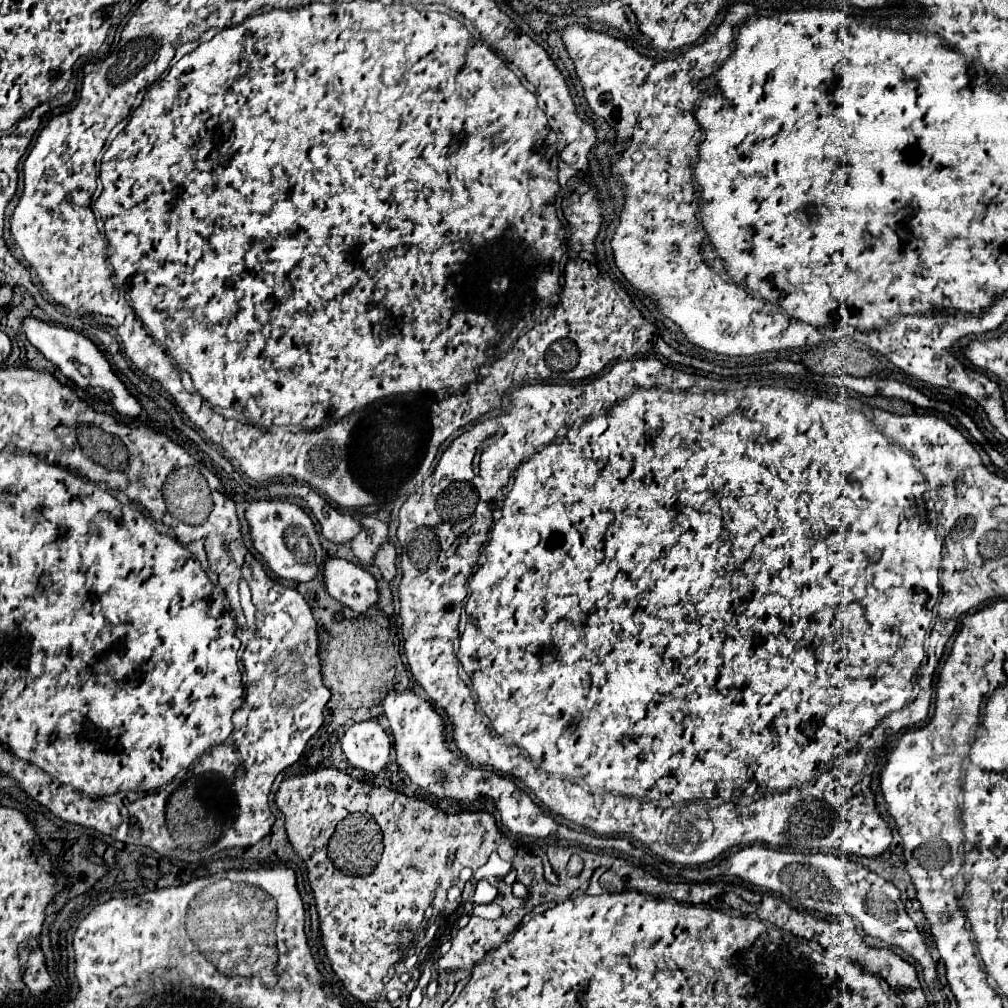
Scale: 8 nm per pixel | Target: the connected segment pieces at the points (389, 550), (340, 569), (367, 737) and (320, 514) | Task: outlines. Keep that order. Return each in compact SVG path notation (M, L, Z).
M385 544L383 548L379 548L379 552L375 556L375 566L379 566L379 570L387 582L393 582L393 578L397 574L395 560L397 560L397 552L395 552L393 544Z
M327 558L323 564L323 576L327 592L353 612L367 614L377 608L377 580L373 576L365 576L361 566L343 558Z
M359 722L351 726L341 744L347 760L367 774L379 774L389 764L391 742L377 722Z
M313 490L307 494L307 506L311 508L313 516L321 524L321 534L335 544L349 544L363 530L357 518L353 518L351 514L339 512L321 494Z

